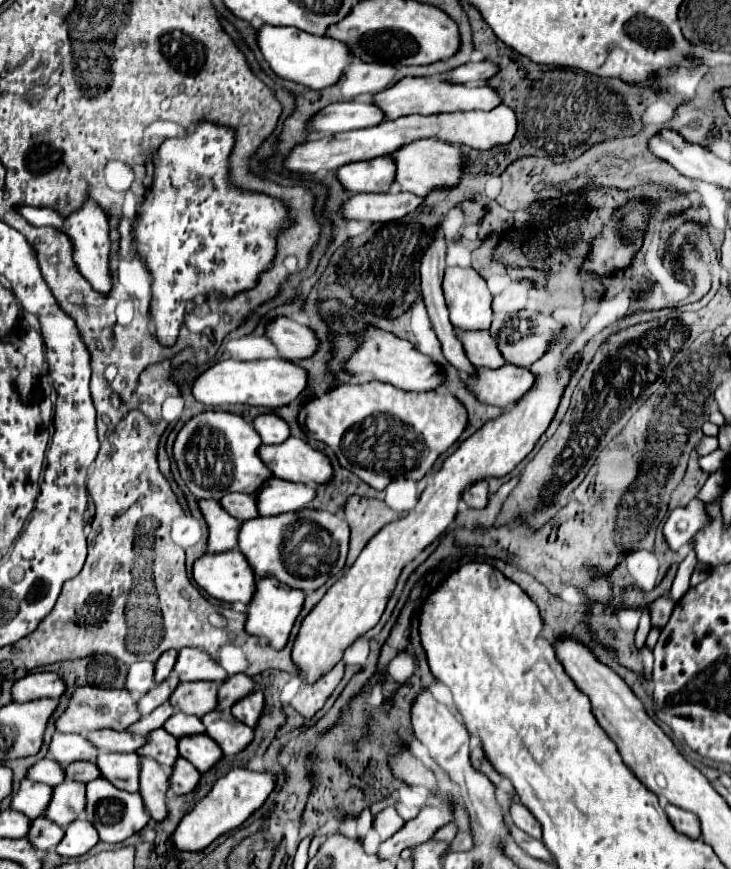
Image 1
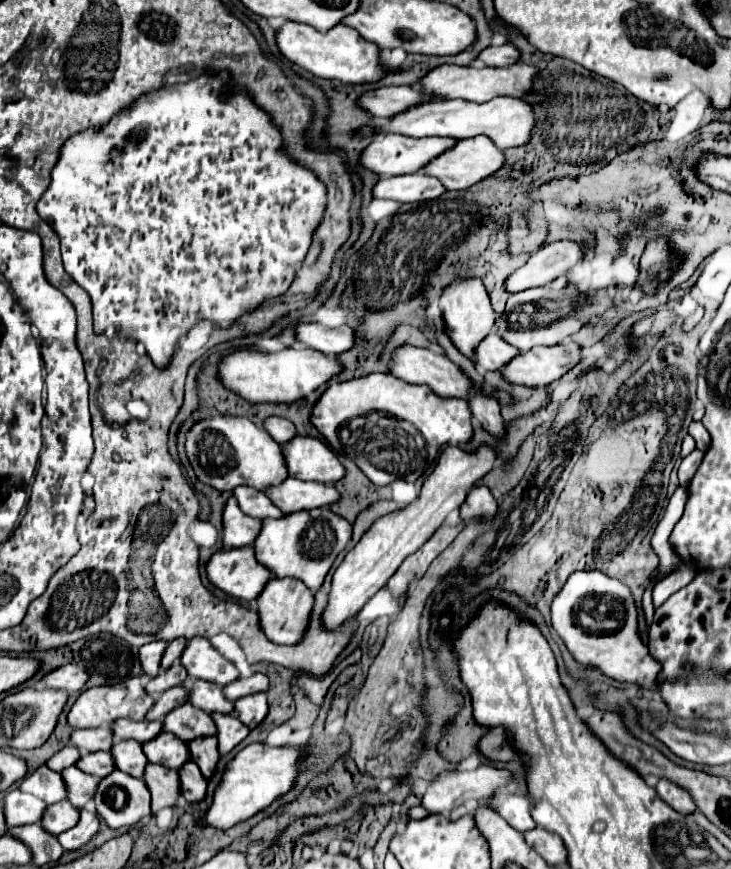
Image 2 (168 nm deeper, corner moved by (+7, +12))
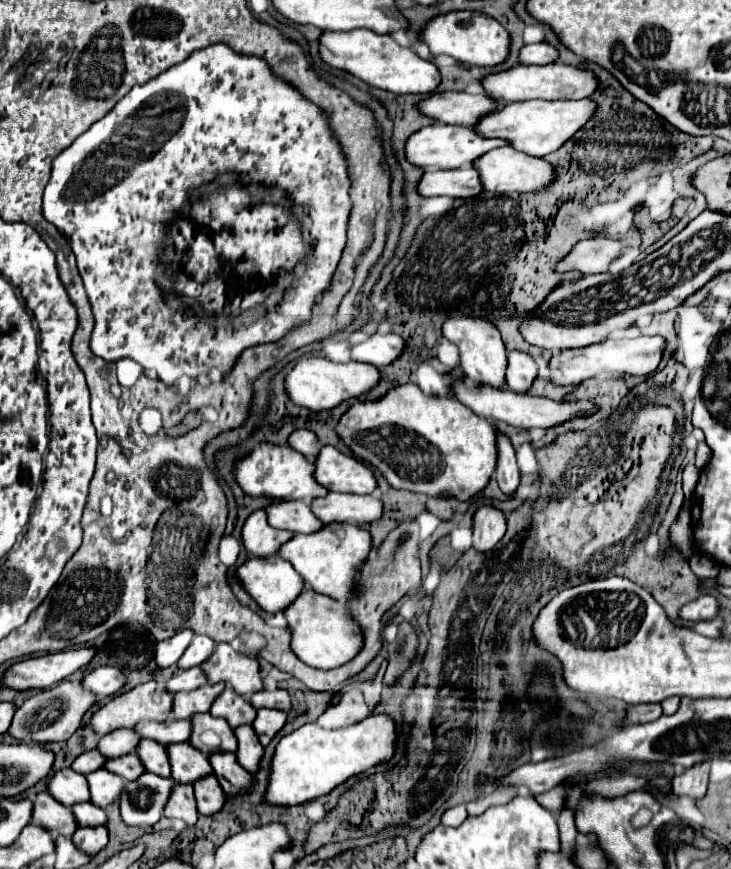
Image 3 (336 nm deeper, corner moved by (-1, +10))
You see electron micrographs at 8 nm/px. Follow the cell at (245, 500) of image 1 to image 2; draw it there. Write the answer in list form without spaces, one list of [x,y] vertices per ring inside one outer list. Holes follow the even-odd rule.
[[[240,486],[234,490],[234,496],[238,498],[238,504],[242,508],[244,514],[264,520],[264,518],[282,518],[282,510],[278,510],[278,506],[274,506],[274,502],[270,502],[270,498],[254,488],[248,486]]]

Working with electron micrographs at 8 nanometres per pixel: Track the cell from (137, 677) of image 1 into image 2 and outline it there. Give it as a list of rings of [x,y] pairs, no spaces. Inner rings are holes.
[[[156,640],[156,642],[150,642],[150,644],[144,644],[140,648],[140,662],[142,662],[142,668],[148,676],[156,676],[158,670],[160,670],[160,660],[162,660],[162,654],[166,650],[166,642],[162,640]]]

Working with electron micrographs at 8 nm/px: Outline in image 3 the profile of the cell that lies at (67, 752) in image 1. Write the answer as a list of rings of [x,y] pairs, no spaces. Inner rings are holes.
[[[118,728],[118,730],[110,732],[110,734],[100,736],[98,750],[106,758],[120,758],[124,754],[134,752],[134,744],[138,744],[138,740],[140,740],[140,736],[134,730]]]

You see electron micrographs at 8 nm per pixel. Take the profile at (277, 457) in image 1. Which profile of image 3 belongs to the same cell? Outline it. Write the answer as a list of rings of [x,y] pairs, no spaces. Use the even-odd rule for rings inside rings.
[[[322,446],[318,456],[312,458],[312,464],[314,480],[330,492],[372,494],[376,490],[376,478],[370,468],[334,446]]]

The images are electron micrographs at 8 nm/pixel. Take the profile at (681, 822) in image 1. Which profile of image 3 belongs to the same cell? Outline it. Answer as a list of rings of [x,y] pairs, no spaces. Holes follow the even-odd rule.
[[[710,762],[686,768],[682,774],[672,778],[672,792],[678,796],[690,796],[692,800],[704,798],[708,786],[708,772],[710,772]]]

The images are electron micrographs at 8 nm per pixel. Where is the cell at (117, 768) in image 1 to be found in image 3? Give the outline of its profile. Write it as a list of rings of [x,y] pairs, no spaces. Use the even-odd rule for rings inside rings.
[[[142,738],[136,746],[136,754],[138,754],[146,772],[158,774],[162,778],[170,778],[170,764],[166,760],[166,746],[162,746],[154,740]]]

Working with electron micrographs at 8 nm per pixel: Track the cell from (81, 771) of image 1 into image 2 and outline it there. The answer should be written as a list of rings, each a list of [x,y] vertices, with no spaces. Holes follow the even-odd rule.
[[[92,752],[80,758],[80,762],[76,764],[78,768],[82,768],[84,772],[90,772],[98,778],[104,778],[106,774],[112,774],[114,766],[114,758],[110,758],[110,752]]]

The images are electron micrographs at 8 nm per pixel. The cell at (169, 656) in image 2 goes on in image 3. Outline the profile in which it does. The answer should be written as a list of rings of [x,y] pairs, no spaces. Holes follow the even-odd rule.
[[[194,636],[192,644],[186,648],[182,658],[178,660],[178,668],[184,670],[184,668],[198,666],[206,660],[206,656],[210,656],[210,652],[214,652],[214,642],[208,636]]]

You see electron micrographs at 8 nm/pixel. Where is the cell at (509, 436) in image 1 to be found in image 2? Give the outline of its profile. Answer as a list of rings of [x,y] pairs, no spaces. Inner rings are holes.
[[[448,446],[434,472],[422,484],[422,492],[418,500],[398,512],[382,516],[374,522],[374,526],[362,536],[362,540],[346,554],[342,564],[334,572],[332,590],[328,596],[328,608],[324,612],[324,622],[332,628],[342,624],[346,618],[358,614],[362,606],[388,582],[388,578],[398,570],[402,560],[416,552],[444,522],[446,514],[460,508],[466,498],[466,492],[480,480],[486,472],[492,470],[496,460],[494,450],[482,446],[478,452],[468,454],[460,446]]]

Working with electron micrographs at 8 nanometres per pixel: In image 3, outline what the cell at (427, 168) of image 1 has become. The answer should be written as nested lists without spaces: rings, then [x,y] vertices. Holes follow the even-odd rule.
[[[502,146],[502,148],[486,152],[478,160],[474,160],[472,166],[478,170],[480,184],[482,184],[484,192],[498,192],[498,194],[538,192],[554,180],[554,168],[548,162],[544,162],[542,158],[534,158],[524,152],[518,152],[510,146]]]

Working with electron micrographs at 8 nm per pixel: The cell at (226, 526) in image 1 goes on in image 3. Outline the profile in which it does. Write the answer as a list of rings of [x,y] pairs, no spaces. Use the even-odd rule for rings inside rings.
[[[254,510],[242,528],[242,542],[248,554],[252,556],[270,556],[276,554],[280,544],[290,540],[292,532],[288,530],[276,530],[270,528],[266,522],[266,512],[264,510]]]

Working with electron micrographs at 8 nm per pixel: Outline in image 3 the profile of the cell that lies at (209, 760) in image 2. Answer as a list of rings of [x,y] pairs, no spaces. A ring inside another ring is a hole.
[[[214,752],[208,758],[210,758],[210,766],[214,770],[214,776],[218,778],[222,790],[228,796],[246,792],[252,786],[250,784],[252,782],[250,772],[242,770],[242,766],[236,764],[234,754],[230,754],[230,752]]]

